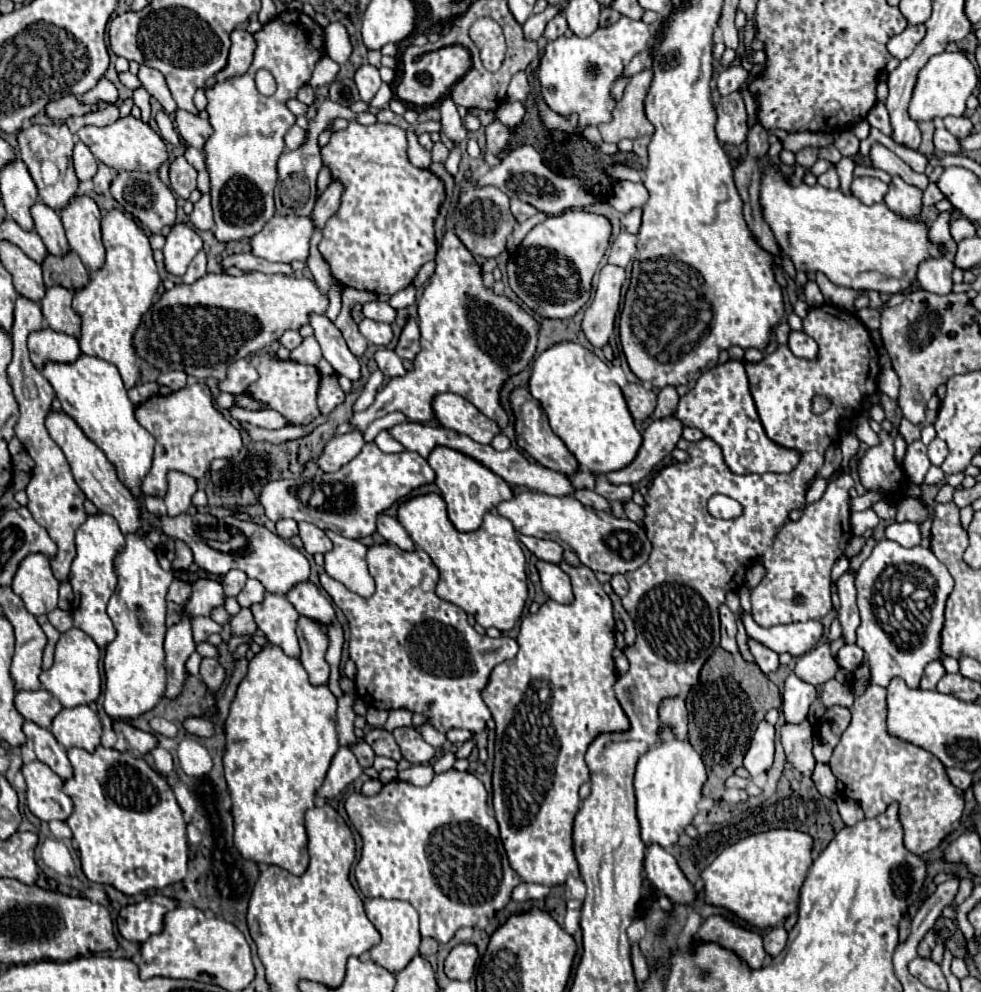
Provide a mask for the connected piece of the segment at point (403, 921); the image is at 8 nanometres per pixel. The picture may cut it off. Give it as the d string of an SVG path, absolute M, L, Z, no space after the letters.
M372 898L372 900L368 900L364 904L364 908L366 908L366 914L368 914L368 920L382 934L382 942L370 950L370 958L378 966L386 968L392 974L400 972L418 954L418 946L420 946L418 912L414 910L414 906L410 902L404 902L404 900L384 900L384 898Z

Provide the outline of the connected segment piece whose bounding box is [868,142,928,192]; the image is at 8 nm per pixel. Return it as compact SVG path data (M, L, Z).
M878 142L872 144L868 158L870 158L870 162L872 162L874 168L880 168L880 170L888 172L890 176L900 176L904 182L920 188L922 192L926 190L926 186L928 186L926 174L914 172L906 162L902 162L902 160L900 160L892 150L888 150L886 146L882 146L882 144L878 144Z

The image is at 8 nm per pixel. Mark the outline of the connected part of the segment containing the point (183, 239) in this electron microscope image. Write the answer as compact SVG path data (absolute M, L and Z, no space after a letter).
M176 224L166 236L164 246L164 266L172 276L184 276L192 258L202 250L200 236L186 224Z

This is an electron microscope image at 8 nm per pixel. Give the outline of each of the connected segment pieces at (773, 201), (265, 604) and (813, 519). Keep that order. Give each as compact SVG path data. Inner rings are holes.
M766 162L760 172L764 222L798 272L824 272L838 286L898 294L910 290L916 282L920 262L930 258L930 254L942 254L942 246L928 240L924 222L902 222L902 218L890 214L884 202L866 206L858 198L824 188L822 184L808 186L802 182L792 186L788 176L772 162Z
M266 594L266 598L258 606L252 606L252 614L270 644L280 646L284 654L292 658L300 658L300 646L296 638L296 622L300 614L288 602L288 598Z
M842 474L826 486L826 492L818 502L806 506L804 516L798 522L780 526L772 546L762 554L766 576L752 588L752 616L758 626L770 628L776 624L820 620L832 610L830 570L852 538L848 494L852 486L852 476Z

